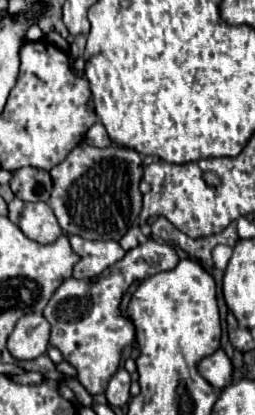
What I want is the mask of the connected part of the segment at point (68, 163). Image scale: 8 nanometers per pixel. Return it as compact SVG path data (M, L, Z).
M79 143L63 163L51 169L51 177L53 191L49 207L55 211L55 217L67 235L97 241L121 241L121 237L139 217L139 181L143 177L143 163L139 153L133 149L119 145L99 149Z

